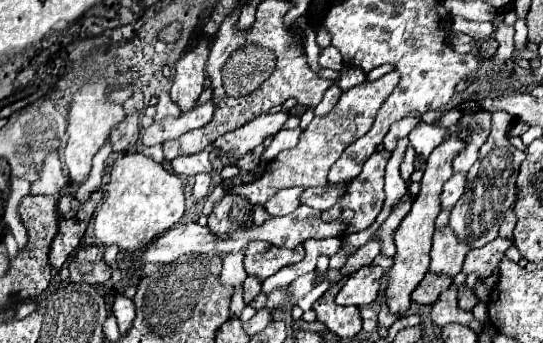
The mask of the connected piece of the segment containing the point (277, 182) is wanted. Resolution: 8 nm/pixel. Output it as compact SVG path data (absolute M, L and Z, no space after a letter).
M394 70L394 72L384 74L382 78L378 78L374 82L364 82L364 84L358 84L358 86L346 90L340 96L338 104L334 106L334 110L330 114L320 116L320 118L314 116L314 120L302 132L300 142L292 150L284 150L272 162L268 162L266 172L258 180L250 182L248 186L246 184L244 186L232 186L228 192L240 194L240 196L248 198L252 204L264 206L282 188L290 188L290 186L306 186L306 188L326 186L328 170L332 168L332 164L340 158L340 154L352 142L356 142L360 136L364 136L370 130L378 108L390 96L390 92L396 88L398 80L400 80L400 76Z

